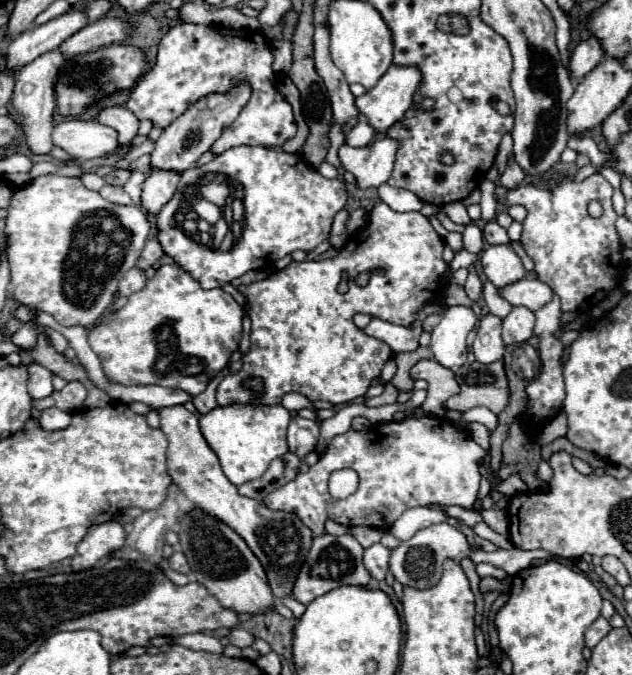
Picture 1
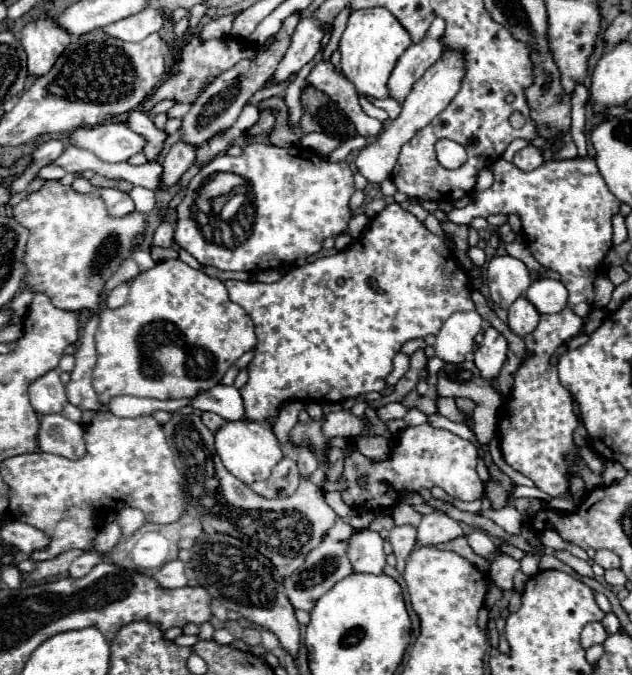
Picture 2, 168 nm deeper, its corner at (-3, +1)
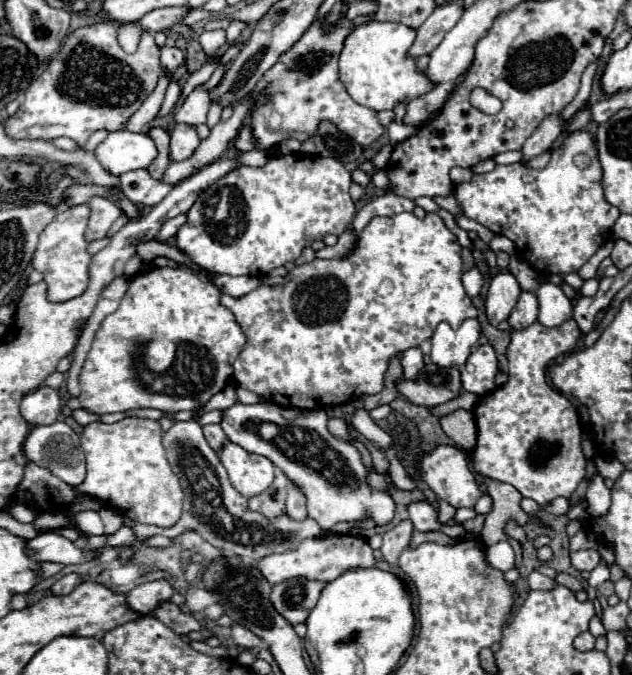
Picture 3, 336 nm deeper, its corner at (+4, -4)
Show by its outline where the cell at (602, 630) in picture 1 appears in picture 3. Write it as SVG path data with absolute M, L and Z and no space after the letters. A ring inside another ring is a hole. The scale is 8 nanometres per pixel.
M584 631L584 633L580 633L576 639L574 639L574 647L578 649L578 651L590 651L590 649L594 649L594 635L592 633L588 633L588 631Z

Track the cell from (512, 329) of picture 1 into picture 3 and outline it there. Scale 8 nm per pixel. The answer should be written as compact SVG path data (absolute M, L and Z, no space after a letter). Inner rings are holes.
M522 291L514 311L510 313L508 323L512 325L512 329L524 329L528 325L532 325L538 317L538 299L534 291Z

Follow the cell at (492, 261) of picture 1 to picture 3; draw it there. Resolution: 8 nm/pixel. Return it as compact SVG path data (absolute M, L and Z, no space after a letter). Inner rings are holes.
M500 271L490 279L486 293L486 315L494 327L510 317L520 293L522 289L518 281L508 271Z

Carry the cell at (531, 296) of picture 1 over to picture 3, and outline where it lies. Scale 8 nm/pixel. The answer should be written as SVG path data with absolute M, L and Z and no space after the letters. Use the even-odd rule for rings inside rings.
M542 283L536 289L536 295L538 295L538 303L540 303L538 321L544 327L558 327L564 321L572 319L572 307L574 305L558 285Z

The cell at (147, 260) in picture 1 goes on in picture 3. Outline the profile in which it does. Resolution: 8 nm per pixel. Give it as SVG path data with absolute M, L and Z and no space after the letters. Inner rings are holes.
M182 213L182 215L174 217L174 219L168 219L168 221L162 225L160 233L158 233L158 241L166 241L166 239L170 239L172 235L176 235L176 231L178 231L184 223L186 223L186 213Z

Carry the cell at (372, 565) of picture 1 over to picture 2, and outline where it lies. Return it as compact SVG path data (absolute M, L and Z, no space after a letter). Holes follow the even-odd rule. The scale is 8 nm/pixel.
M357 530L349 540L349 560L355 572L383 574L385 552L381 536L373 530Z

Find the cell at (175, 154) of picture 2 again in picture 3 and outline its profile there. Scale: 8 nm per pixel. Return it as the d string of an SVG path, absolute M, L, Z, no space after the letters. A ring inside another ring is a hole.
M178 123L172 129L170 137L172 137L172 141L170 141L170 159L172 161L188 159L196 151L196 147L200 145L200 137L198 137L194 125Z

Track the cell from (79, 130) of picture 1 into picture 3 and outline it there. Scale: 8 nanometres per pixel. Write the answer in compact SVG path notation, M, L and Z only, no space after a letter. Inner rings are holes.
M114 131L96 147L96 159L112 175L122 175L136 169L148 169L156 159L158 149L154 141L144 133Z

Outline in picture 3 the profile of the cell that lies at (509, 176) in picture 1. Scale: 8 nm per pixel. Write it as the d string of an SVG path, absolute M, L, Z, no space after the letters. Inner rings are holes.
M548 115L538 125L538 129L530 135L530 139L524 143L524 147L522 147L524 159L536 157L540 153L546 153L552 147L552 143L562 135L562 127L564 127L562 115Z

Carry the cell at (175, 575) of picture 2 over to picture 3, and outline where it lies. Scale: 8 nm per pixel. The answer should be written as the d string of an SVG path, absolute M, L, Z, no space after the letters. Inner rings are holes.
M160 579L160 581L152 581L152 583L144 583L144 585L138 585L134 587L128 595L126 595L126 605L132 609L132 611L138 611L140 615L148 617L154 613L154 609L164 603L164 601L170 601L174 589L168 581Z

